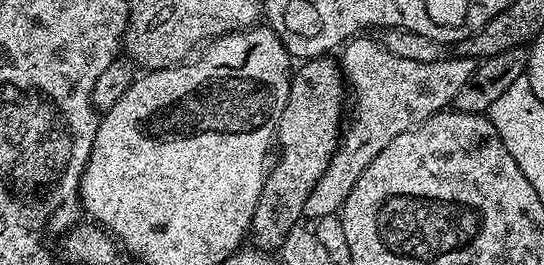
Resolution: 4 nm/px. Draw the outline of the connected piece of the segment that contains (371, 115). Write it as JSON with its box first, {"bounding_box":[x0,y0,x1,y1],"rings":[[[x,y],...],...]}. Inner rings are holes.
{"bounding_box":[304,34,475,218],"rings":[[[357,34],[339,55],[342,73],[351,89],[351,104],[357,116],[365,116],[369,124],[353,124],[340,137],[337,151],[330,158],[329,165],[313,189],[305,203],[304,215],[320,218],[340,213],[345,205],[347,194],[351,192],[359,174],[375,158],[382,146],[391,138],[410,127],[411,121],[426,120],[435,112],[442,111],[452,101],[456,85],[472,75],[475,64],[469,60],[449,60],[442,58],[435,62],[415,62],[406,56],[398,56],[389,52],[376,39],[368,40],[368,35]],[[385,112],[389,120],[397,119],[397,124],[388,124],[385,120],[377,120]],[[405,112],[410,120],[405,117]]]}

